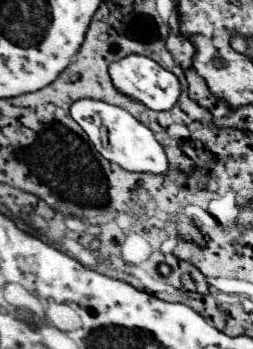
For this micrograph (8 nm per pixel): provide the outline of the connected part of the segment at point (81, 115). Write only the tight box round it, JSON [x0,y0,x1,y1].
[72,99,168,173]

